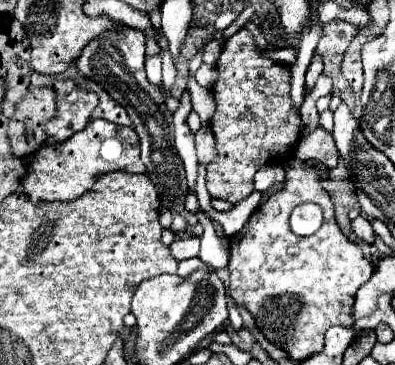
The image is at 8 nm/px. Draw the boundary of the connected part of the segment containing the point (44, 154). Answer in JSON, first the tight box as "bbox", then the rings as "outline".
{"bbox":[23,119,145,201],"outline":[[[93,119],[71,139],[55,145],[43,145],[29,163],[29,173],[23,179],[23,187],[31,201],[73,201],[89,191],[97,177],[111,171],[145,173],[137,133],[131,127],[121,127],[105,119]]]}

